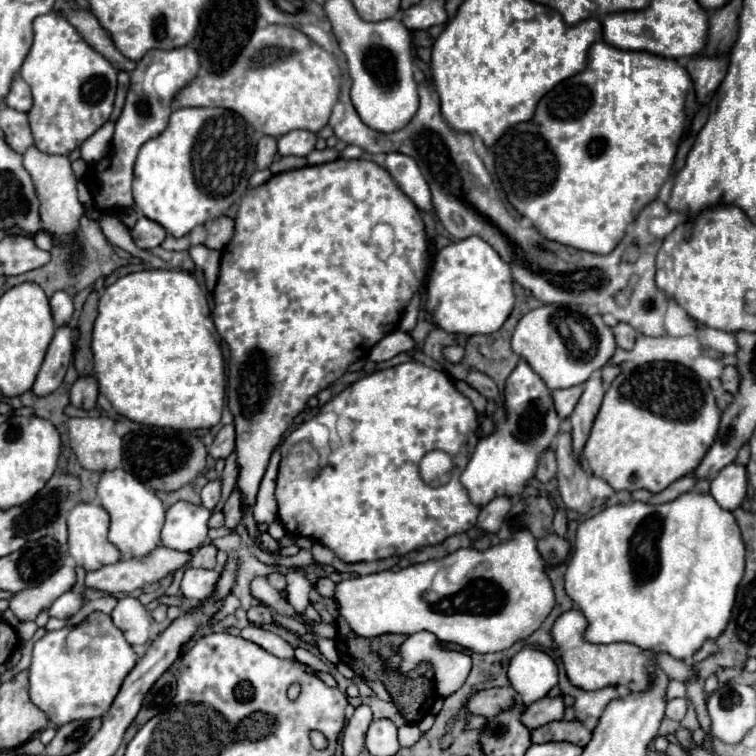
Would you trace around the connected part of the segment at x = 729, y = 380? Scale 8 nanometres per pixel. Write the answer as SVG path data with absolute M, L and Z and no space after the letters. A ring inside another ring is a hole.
M724 366L724 372L722 372L722 376L720 376L720 382L722 382L722 388L724 388L726 392L736 394L736 388L738 388L738 382L740 382L736 368L734 368L734 366Z

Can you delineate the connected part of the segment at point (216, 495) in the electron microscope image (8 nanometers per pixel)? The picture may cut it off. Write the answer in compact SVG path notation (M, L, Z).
M220 480L208 482L208 484L202 488L200 498L202 498L202 506L204 506L204 508L214 510L214 506L216 506L218 500L220 500Z

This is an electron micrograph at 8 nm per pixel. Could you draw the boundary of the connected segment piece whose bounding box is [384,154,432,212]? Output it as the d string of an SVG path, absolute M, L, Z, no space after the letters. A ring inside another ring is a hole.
M386 156L384 168L390 172L390 176L394 178L396 186L420 208L426 212L432 212L432 200L430 200L430 192L428 192L428 184L416 164L416 160L412 160L410 156Z

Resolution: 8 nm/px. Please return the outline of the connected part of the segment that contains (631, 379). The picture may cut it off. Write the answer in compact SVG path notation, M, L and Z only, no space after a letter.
M650 362L628 372L620 372L604 394L602 406L594 418L588 442L582 450L582 458L594 476L606 480L614 490L640 490L662 492L674 480L694 472L716 438L720 424L720 410L716 408L714 394L706 380L698 378L690 368L682 364Z

